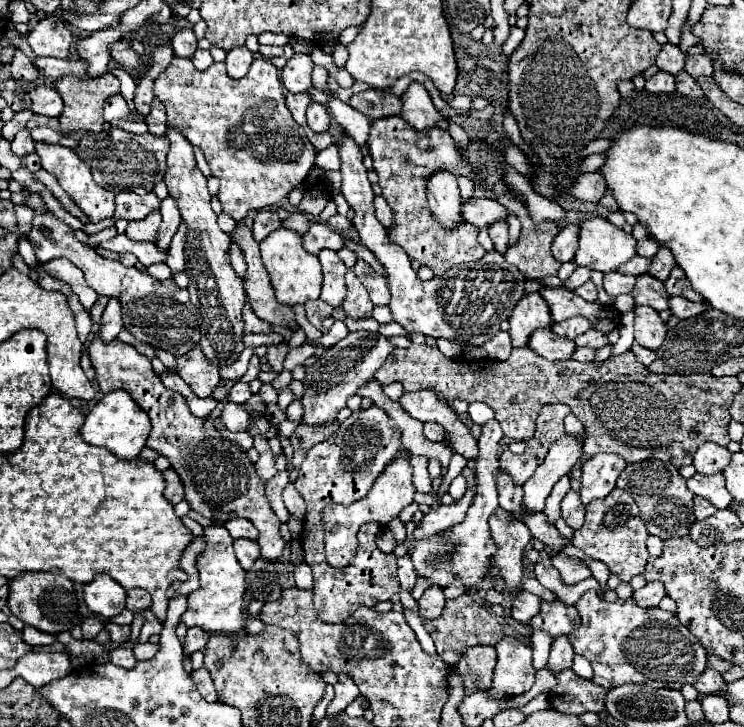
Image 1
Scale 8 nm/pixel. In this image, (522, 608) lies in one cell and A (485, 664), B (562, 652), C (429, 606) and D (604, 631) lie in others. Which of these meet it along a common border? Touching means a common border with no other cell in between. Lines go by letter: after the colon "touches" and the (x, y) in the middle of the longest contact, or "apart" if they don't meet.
A: apart
B: apart
C: apart
D: apart

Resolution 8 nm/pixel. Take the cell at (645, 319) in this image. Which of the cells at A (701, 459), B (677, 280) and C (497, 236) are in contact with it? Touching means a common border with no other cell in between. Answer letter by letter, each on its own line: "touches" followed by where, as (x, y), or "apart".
A: apart
B: apart
C: apart

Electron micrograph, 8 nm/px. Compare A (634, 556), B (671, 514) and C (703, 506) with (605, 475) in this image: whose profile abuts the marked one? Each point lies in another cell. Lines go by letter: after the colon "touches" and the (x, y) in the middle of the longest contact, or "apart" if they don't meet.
A: touches (602, 497)
B: touches (620, 474)
C: apart

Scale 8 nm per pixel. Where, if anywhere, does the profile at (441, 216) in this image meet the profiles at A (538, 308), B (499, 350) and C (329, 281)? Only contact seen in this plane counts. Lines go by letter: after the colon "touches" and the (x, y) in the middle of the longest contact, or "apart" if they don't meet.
A: apart
B: apart
C: apart

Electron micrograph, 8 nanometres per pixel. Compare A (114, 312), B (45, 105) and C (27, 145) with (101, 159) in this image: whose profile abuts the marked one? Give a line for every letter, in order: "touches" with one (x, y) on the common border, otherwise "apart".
A: apart
B: apart
C: apart

